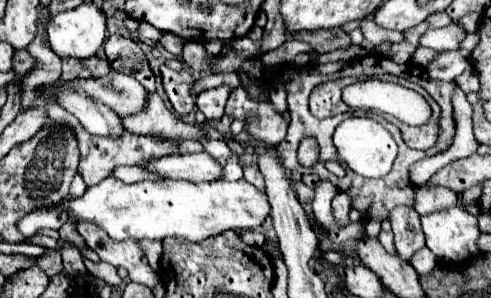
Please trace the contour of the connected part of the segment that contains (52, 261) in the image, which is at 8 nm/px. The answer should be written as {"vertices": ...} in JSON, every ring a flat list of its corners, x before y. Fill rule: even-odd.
{"vertices":[[46,248,46,252,38,258,40,262,40,268,52,278,54,274,60,274,62,272,62,256,60,256,60,250,58,248]]}

